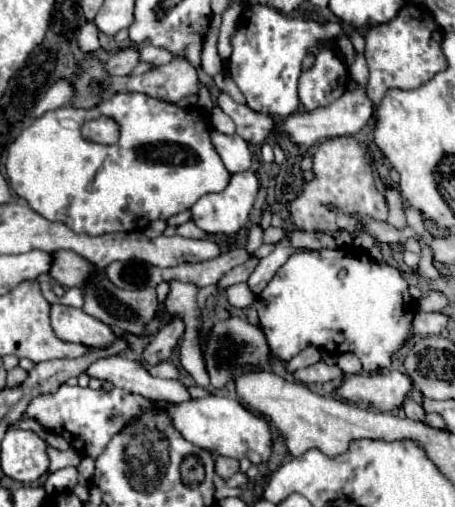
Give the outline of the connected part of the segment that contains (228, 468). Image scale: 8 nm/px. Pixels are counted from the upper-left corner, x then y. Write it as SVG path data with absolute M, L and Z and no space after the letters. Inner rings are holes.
M215 457L215 473L221 475L223 479L233 477L239 471L239 459L229 459L229 457Z

